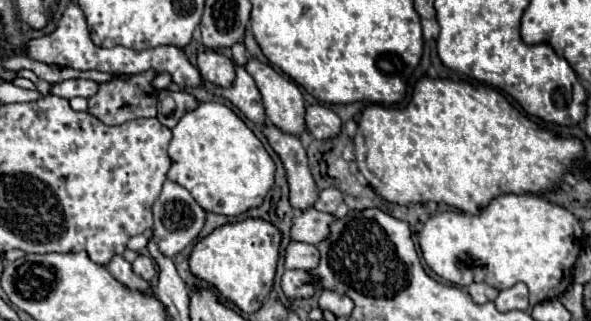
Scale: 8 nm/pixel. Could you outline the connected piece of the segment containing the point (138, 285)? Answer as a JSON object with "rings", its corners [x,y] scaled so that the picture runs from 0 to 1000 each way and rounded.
{"rings":[[[193,798],[193,804],[190,804],[190,816],[186,816],[186,829],[183,829],[183,847],[186,847],[203,885],[210,885],[213,897],[234,903],[234,910],[240,910],[240,916],[247,916],[247,922],[257,922],[257,891],[254,891],[247,872],[234,866],[234,860],[223,847],[220,816],[213,816],[206,798]]]}

